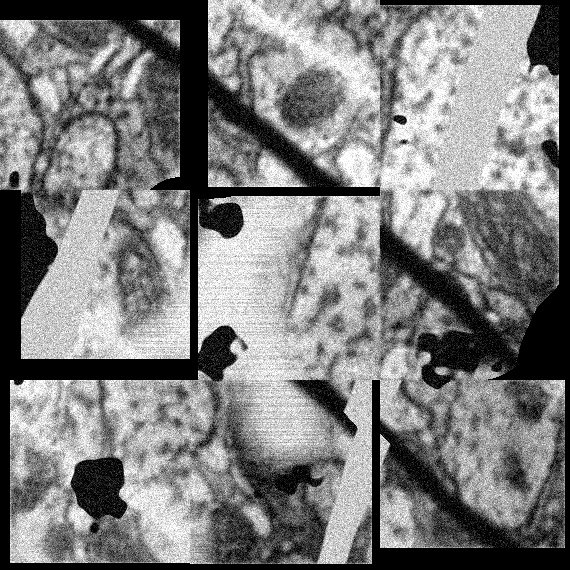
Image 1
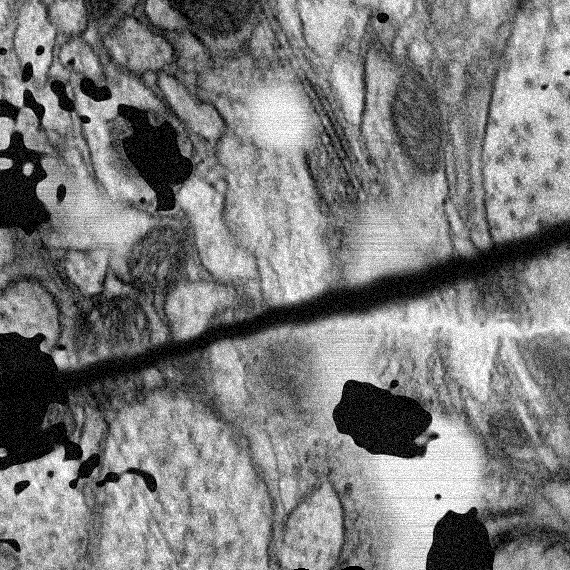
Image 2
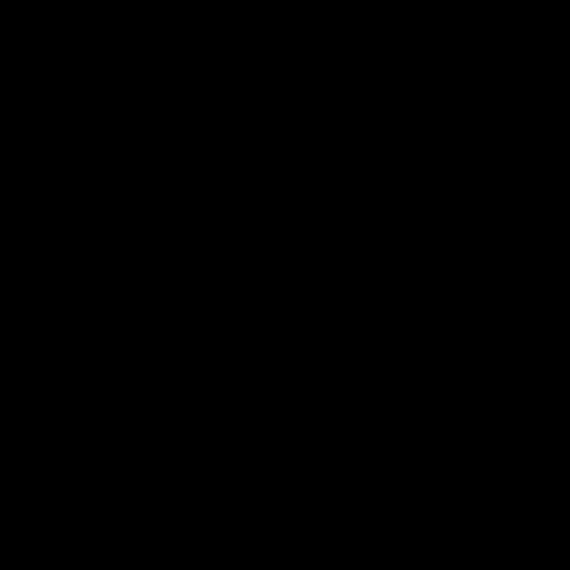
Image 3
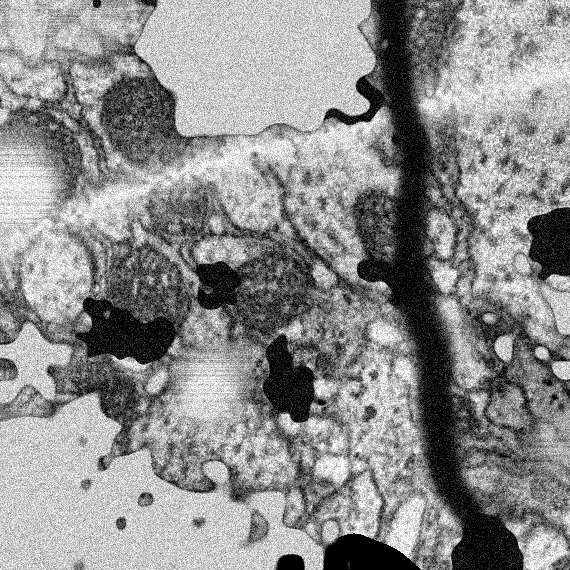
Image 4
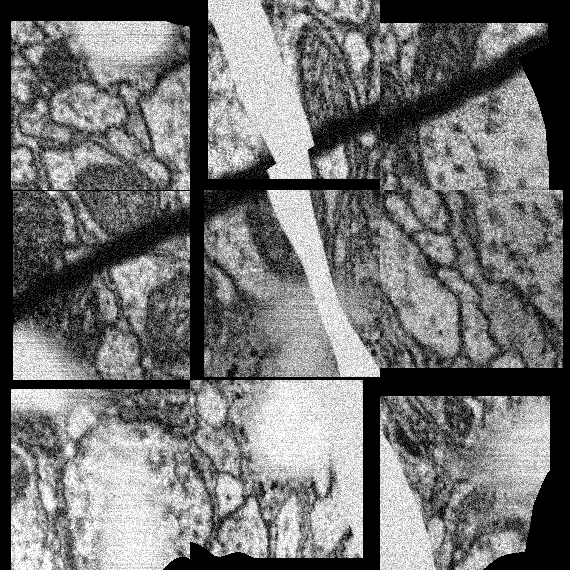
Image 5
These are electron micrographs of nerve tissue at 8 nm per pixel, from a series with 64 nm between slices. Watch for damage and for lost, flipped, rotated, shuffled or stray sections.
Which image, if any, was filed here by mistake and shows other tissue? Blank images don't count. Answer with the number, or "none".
none

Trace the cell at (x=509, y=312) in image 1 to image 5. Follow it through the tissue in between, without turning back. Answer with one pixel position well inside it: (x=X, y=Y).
(x=500, y=418)

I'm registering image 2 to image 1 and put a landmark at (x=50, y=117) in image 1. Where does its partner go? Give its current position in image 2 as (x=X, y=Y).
(x=277, y=493)

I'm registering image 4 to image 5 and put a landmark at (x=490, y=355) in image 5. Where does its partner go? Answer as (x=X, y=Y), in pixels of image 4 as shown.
(x=476, y=375)

